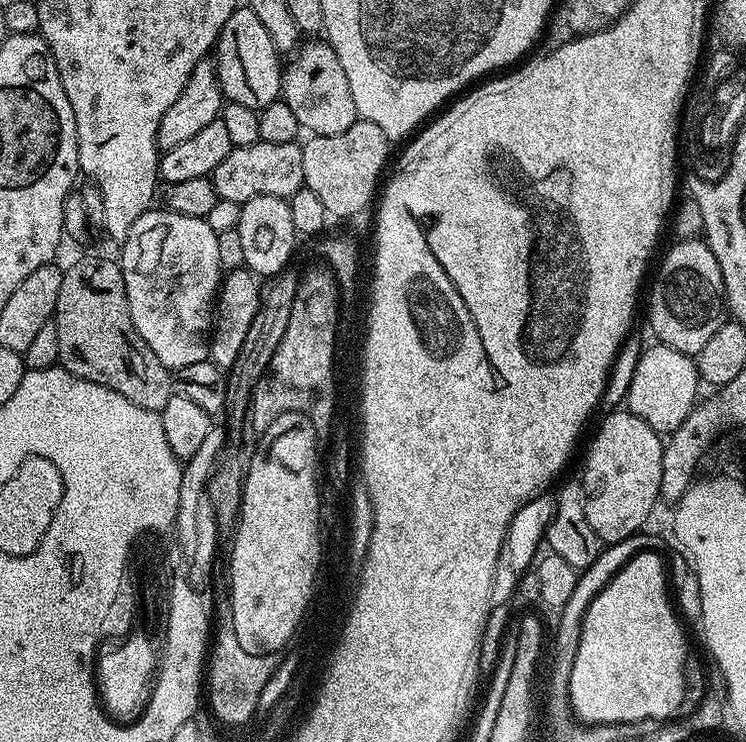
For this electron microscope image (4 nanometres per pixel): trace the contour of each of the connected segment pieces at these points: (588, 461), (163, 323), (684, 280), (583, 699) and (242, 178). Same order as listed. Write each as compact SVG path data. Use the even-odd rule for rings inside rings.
M627 410L612 412L600 424L584 456L584 505L586 522L605 545L637 535L661 499L662 454L665 441L642 418Z
M149 210L142 214L142 218L138 218L138 222L134 222L134 226L130 226L130 234L126 234L126 238L122 242L124 248L118 255L118 263L122 270L122 278L126 282L126 298L130 306L130 318L134 322L134 330L138 330L138 334L142 338L142 342L146 342L146 346L150 346L150 350L154 350L154 354L158 354L158 362L162 362L162 366L166 366L170 370L181 368L182 366L190 366L194 362L202 362L209 359L208 342L212 325L214 323L214 305L216 302L216 293L220 291L220 281L222 279L222 269L218 262L218 238L216 231L208 225L205 218L190 218L186 214L178 214L167 210Z
M703 239L682 240L673 243L673 248L664 256L660 269L656 272L656 281L648 292L648 320L652 323L652 332L657 341L670 346L679 352L695 354L706 346L706 341L712 337L714 330L726 319L726 301L724 298L724 283L722 270L718 266L718 258L710 250Z
M634 558L630 566L613 576L588 607L584 615L582 642L574 658L574 670L570 670L570 686L566 690L577 721L586 725L615 724L617 720L634 718L654 718L664 722L677 715L684 692L684 660L690 649L684 641L680 620L668 601L664 563L663 559L649 562Z
M261 139L250 146L232 147L226 159L212 171L210 179L219 199L239 205L259 196L290 197L304 187L302 147L299 143L266 142Z

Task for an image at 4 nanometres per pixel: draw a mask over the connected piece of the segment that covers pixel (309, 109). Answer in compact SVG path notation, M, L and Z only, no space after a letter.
M312 38L309 42L301 43L300 47L296 49L294 55L291 57L292 65L285 67L282 72L282 98L286 102L286 106L290 106L290 110L294 110L294 118L298 118L301 129L305 133L314 136L325 136L326 134L342 134L342 130L350 130L350 126L356 123L358 117L356 115L356 107L354 106L354 94L350 94L350 82L346 82L346 70L342 70L342 62L338 62L338 54L324 38Z

